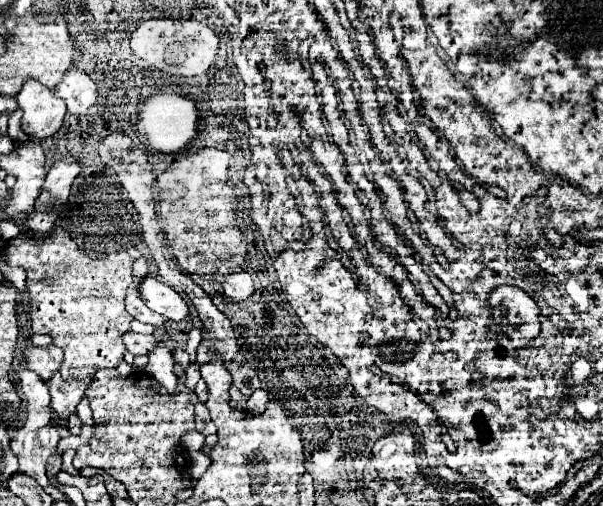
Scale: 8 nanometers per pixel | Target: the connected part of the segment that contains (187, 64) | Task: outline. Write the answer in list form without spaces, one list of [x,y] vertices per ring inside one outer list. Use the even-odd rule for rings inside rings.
[[[163,17],[163,19],[141,21],[139,27],[131,33],[129,45],[131,45],[131,51],[141,61],[145,61],[145,65],[149,63],[149,67],[153,67],[153,71],[179,75],[179,77],[191,77],[195,83],[205,83],[205,79],[199,79],[199,75],[207,73],[207,69],[213,65],[217,49],[219,49],[219,37],[211,27],[203,25],[197,19]]]

